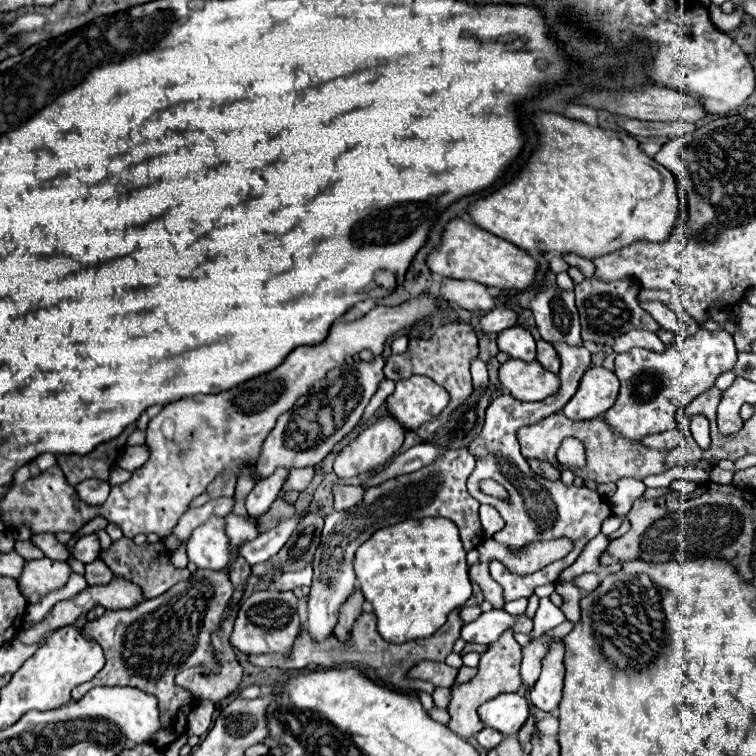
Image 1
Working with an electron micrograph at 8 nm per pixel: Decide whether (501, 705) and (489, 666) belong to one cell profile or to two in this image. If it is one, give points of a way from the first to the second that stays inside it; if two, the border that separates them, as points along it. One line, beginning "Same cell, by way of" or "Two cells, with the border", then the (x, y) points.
Two cells, with the border (485, 727), (485, 724), (480, 720), (478, 708), (484, 702), (496, 698), (500, 694), (517, 693)

